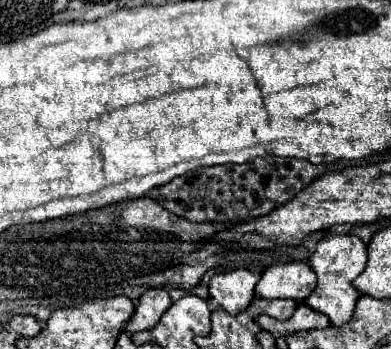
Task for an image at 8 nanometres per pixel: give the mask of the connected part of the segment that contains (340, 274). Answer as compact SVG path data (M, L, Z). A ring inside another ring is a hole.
M342 234L342 236L324 236L318 246L316 252L310 256L310 266L316 272L318 284L312 290L312 294L304 300L306 306L310 306L312 310L318 310L322 314L326 314L330 318L332 326L342 326L352 318L356 300L360 298L360 292L352 286L352 280L364 270L366 266L366 244L352 234Z

